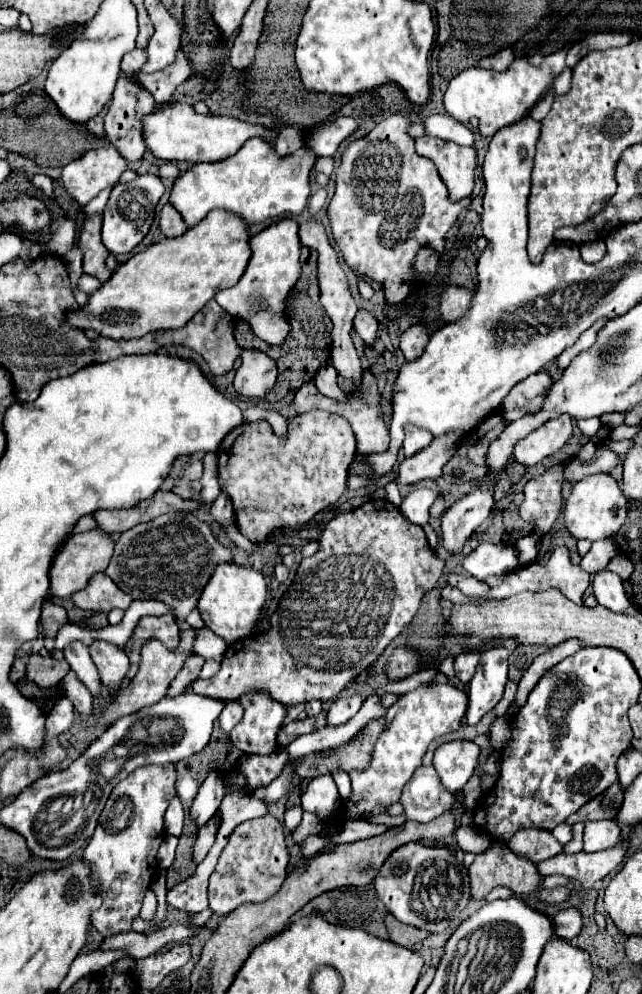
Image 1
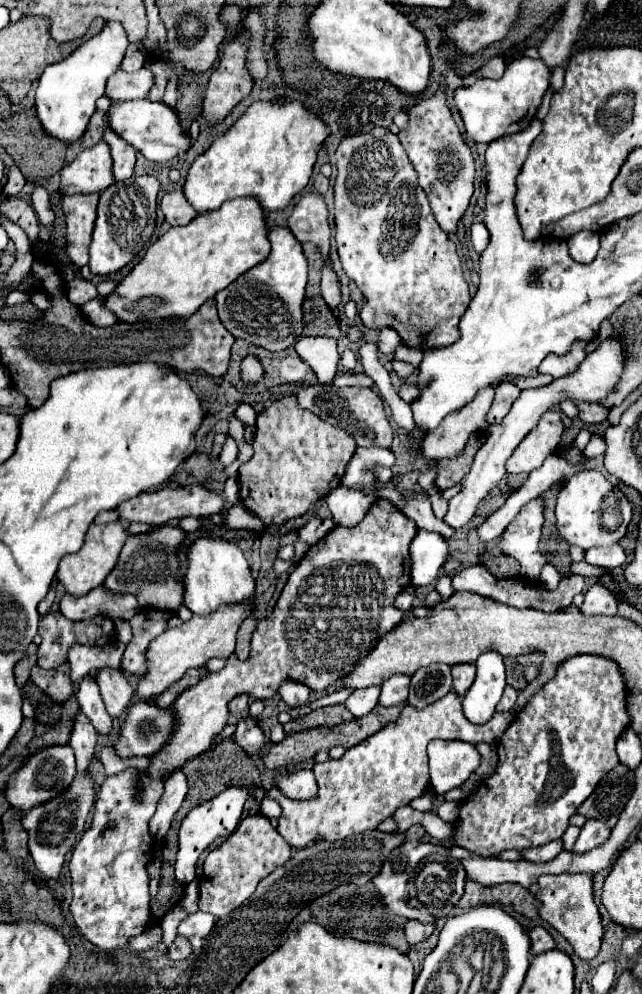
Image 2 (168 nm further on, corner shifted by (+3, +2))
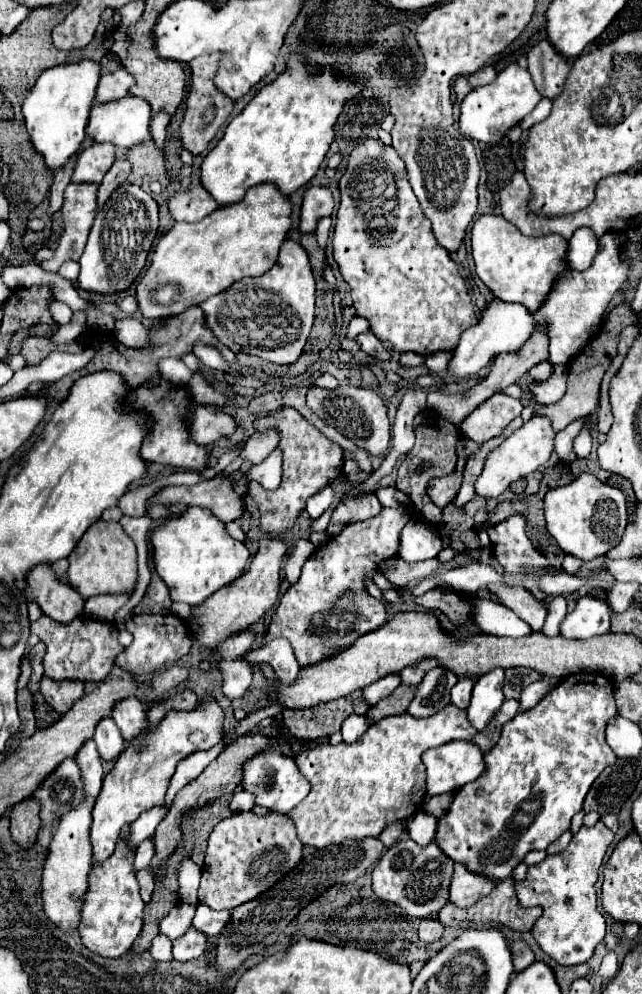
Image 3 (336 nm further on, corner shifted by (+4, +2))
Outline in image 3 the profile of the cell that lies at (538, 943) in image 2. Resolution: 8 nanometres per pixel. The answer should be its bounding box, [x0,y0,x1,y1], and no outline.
[511,941,535,971]

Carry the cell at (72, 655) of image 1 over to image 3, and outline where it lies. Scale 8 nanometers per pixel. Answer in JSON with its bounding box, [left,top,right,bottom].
[93,717,125,761]

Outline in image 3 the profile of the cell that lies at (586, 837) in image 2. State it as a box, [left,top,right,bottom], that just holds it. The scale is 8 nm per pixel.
[515,819,613,965]

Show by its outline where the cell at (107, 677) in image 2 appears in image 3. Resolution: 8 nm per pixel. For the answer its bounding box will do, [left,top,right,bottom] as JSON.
[111,697,147,741]

